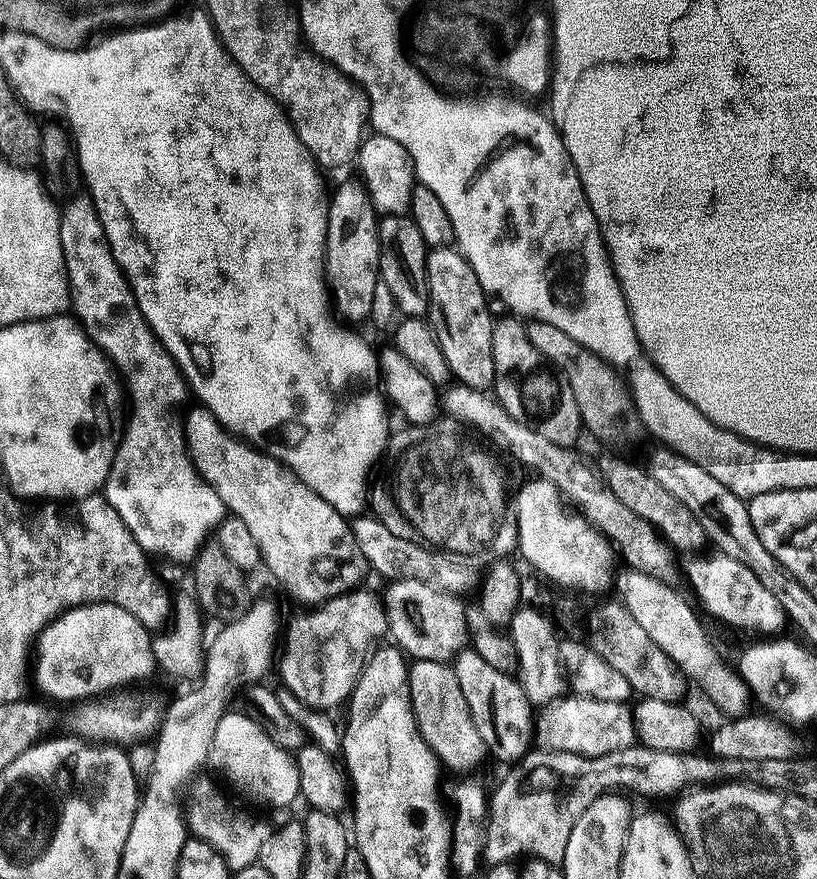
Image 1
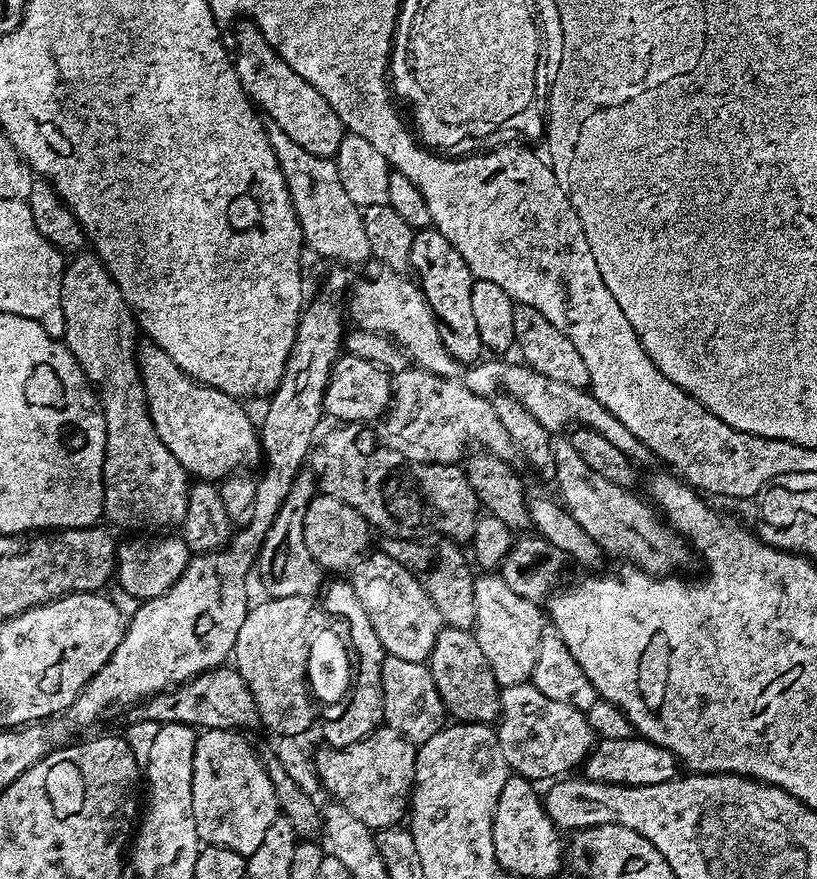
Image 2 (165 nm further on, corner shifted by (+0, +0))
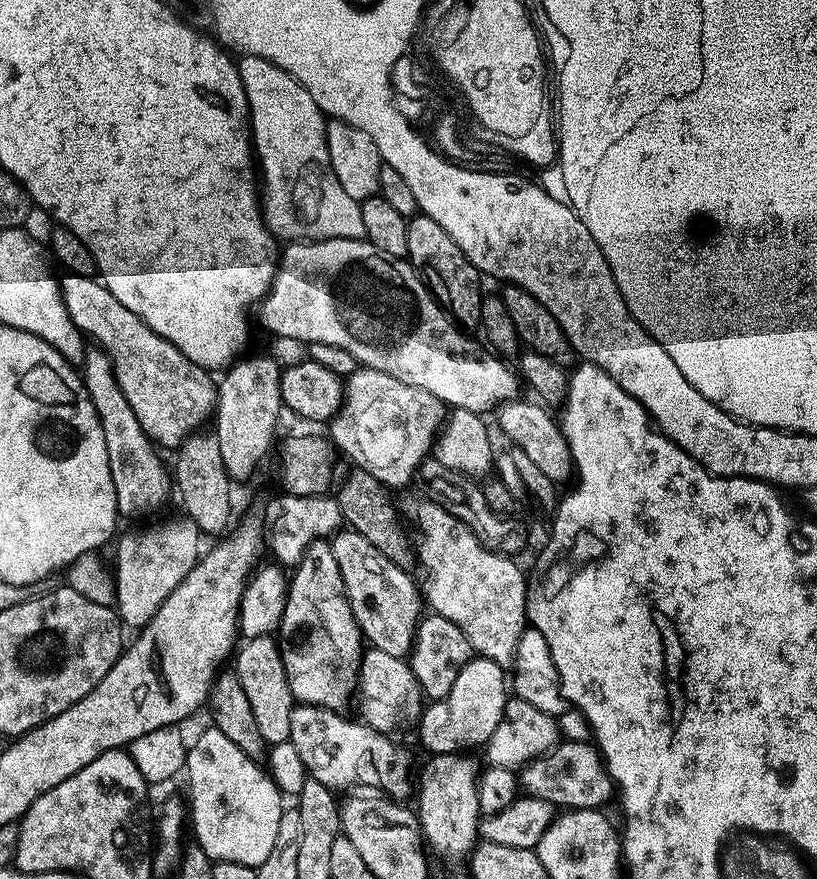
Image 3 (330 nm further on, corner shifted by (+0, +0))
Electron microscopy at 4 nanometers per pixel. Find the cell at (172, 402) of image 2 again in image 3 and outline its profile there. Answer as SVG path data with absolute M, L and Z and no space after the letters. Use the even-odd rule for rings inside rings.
M64 274L58 283L74 326L81 333L88 335L89 332L96 339L93 341L108 353L118 386L122 394L126 394L126 402L130 402L130 410L134 410L149 440L161 449L179 448L184 437L193 435L199 429L196 427L213 415L218 384L208 377L211 376L209 369L199 368L185 358L176 345L154 334L154 330L150 330L138 314L126 310L99 279Z

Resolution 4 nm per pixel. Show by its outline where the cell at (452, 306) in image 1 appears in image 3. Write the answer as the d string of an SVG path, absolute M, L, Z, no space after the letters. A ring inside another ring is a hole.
M417 214L408 220L408 233L406 234L408 243L407 259L415 269L428 266L433 274L442 282L444 292L448 298L446 302L447 311L453 321L461 329L479 329L480 325L480 303L482 291L480 292L481 273L476 271L475 266L466 258L466 254L457 246L456 240L450 238L446 230L438 222L434 222L432 216Z

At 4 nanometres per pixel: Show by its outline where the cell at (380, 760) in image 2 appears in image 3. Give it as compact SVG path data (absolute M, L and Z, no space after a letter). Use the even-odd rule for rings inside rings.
M297 703L290 714L290 734L294 750L298 750L309 777L331 790L352 788L361 784L364 790L379 790L392 798L402 798L408 792L408 756L392 741L391 735L374 730L359 719L347 720L347 715L331 712L313 704Z

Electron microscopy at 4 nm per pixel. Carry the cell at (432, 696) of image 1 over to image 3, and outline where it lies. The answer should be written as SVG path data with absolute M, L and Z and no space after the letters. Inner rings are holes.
M369 647L360 657L358 675L358 704L360 700L359 719L374 730L385 734L395 733L395 728L403 724L415 725L421 717L422 693L420 683L412 673L411 663L407 659L386 654L382 650Z

